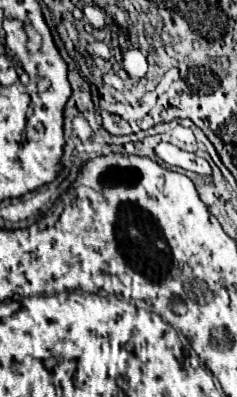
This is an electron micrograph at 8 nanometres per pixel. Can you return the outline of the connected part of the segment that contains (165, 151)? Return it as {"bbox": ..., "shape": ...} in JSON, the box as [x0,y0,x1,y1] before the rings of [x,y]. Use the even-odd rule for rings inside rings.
{"bbox":[156,142,212,176],"shape":[[[166,142],[158,144],[156,146],[156,154],[162,160],[166,160],[168,164],[180,166],[184,170],[192,170],[192,172],[202,174],[202,176],[212,176],[212,168],[210,168],[210,164],[204,158],[200,158],[196,154],[190,154],[190,152],[184,152],[184,150],[178,150],[172,144],[166,144]]]}

